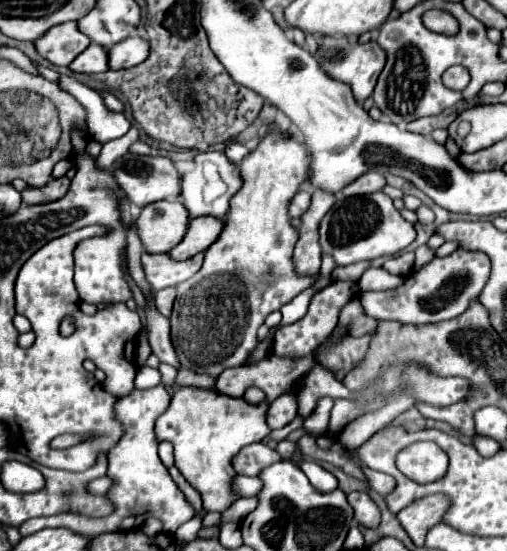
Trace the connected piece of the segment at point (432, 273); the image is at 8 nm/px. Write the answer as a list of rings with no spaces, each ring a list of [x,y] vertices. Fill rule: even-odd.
[[[457,248],[453,254],[433,258],[419,272],[411,272],[405,282],[393,290],[363,292],[359,294],[365,316],[375,320],[397,320],[403,324],[431,324],[451,320],[463,314],[471,302],[475,302],[485,288],[491,274],[491,260],[483,252]],[[451,278],[451,294],[449,294]]]

